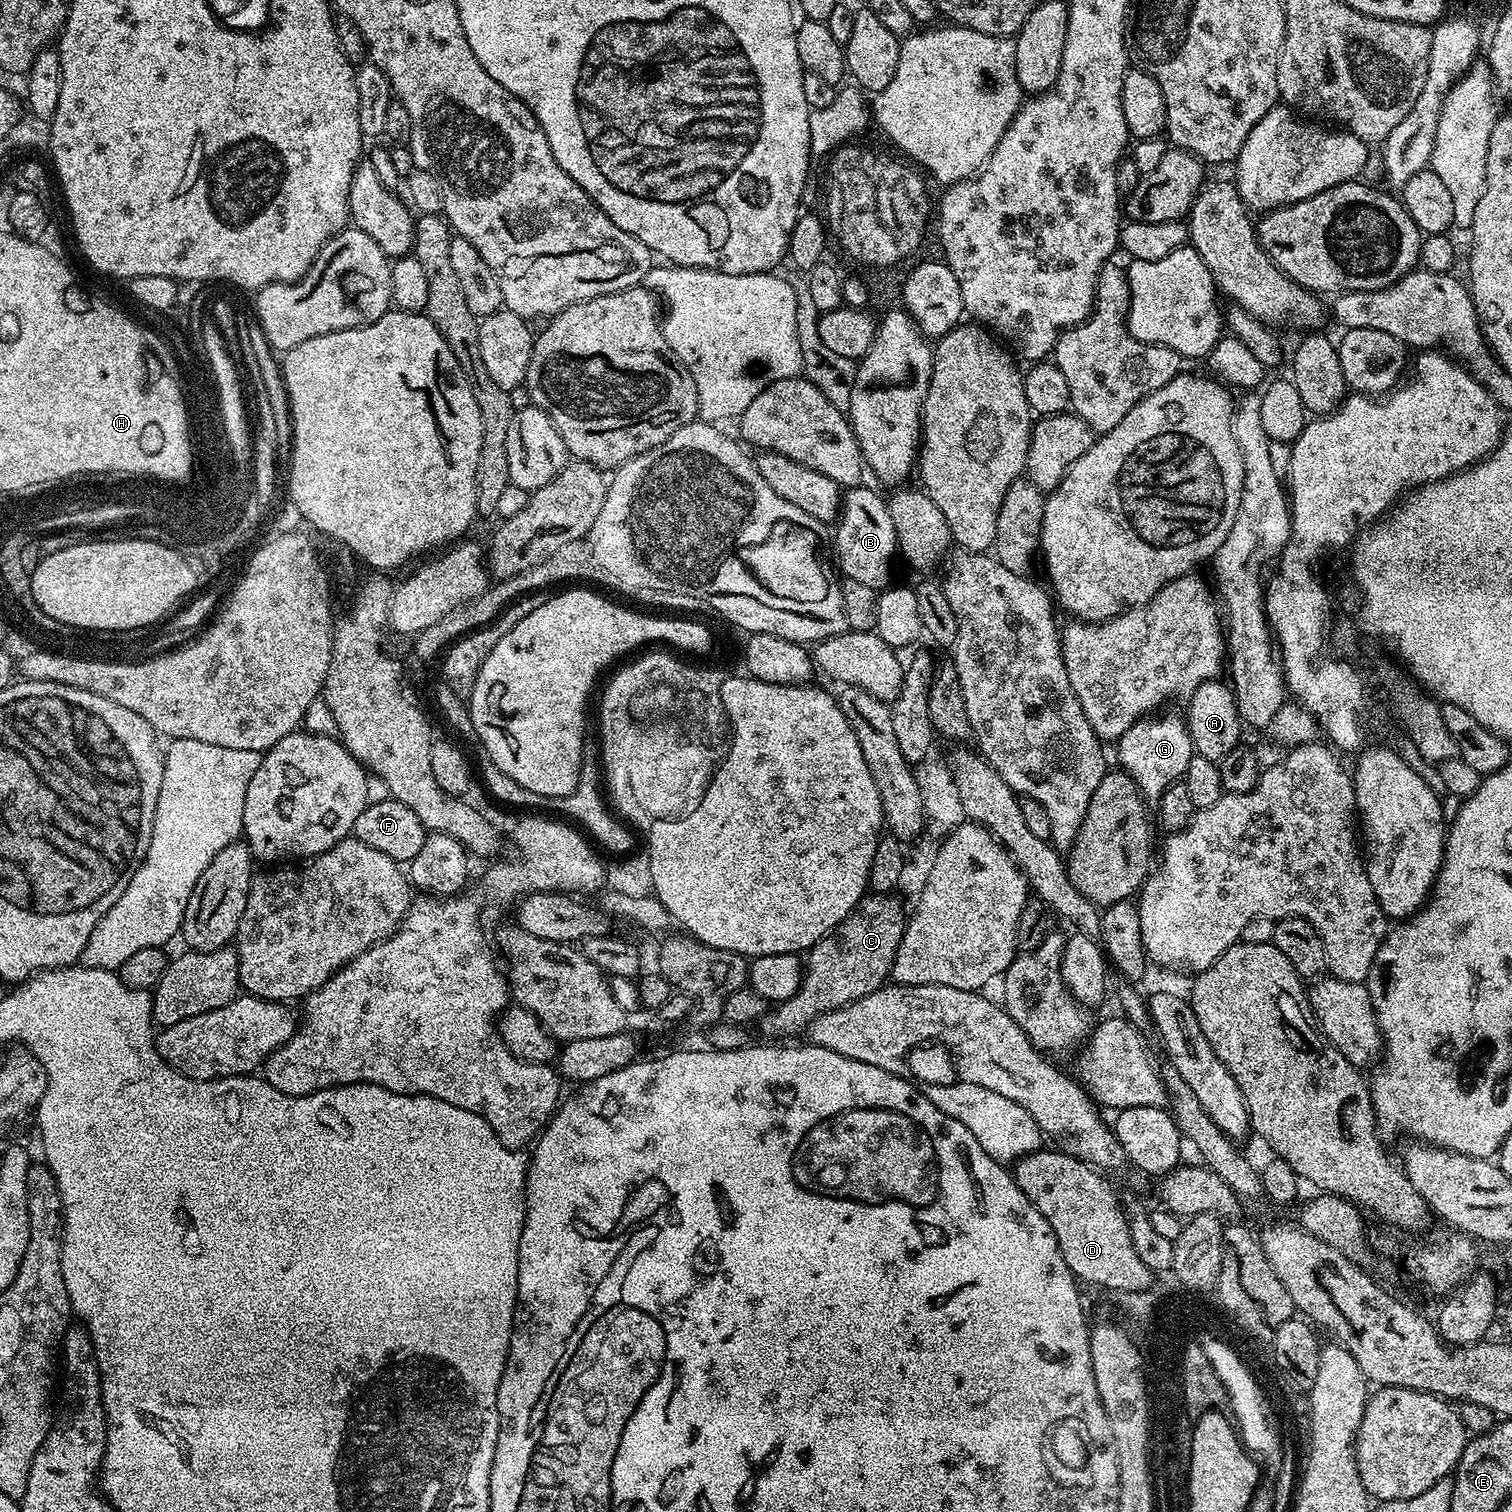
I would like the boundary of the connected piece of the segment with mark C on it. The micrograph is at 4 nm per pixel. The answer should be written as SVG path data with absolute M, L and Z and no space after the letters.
M868 894L856 903L856 909L833 932L808 949L798 994L765 1012L758 1028L776 1036L796 1032L799 1028L801 1031L822 1013L838 1010L883 988L891 977L906 923L906 908L904 912L898 897L896 894Z

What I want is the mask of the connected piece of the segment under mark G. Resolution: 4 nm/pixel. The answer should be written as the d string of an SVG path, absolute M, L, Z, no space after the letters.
M1176 714L1160 715L1138 721L1116 742L1117 765L1138 786L1141 796L1150 802L1157 801L1170 785L1183 779L1194 754L1185 719Z

